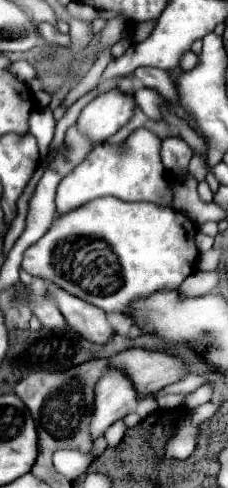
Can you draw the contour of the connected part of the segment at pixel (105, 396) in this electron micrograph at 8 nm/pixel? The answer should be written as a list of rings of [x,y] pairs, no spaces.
[[[111,368],[95,384],[95,408],[89,424],[89,434],[95,440],[103,436],[105,430],[123,416],[135,412],[145,419],[157,409],[155,400],[139,401],[127,376]]]

